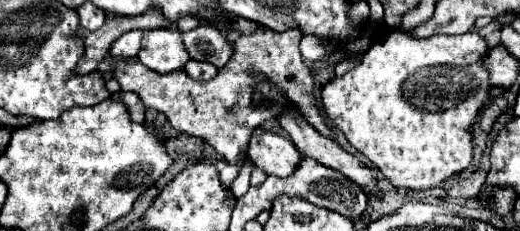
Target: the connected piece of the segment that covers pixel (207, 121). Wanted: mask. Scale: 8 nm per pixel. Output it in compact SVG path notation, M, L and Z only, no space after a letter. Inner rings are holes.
M260 28L254 34L238 36L230 62L212 80L194 80L184 70L158 74L148 66L142 66L138 60L118 62L114 66L114 80L120 84L122 92L136 92L146 108L162 112L172 128L192 136L202 136L226 158L228 164L234 162L234 166L242 168L246 156L240 154L248 146L252 130L264 120L282 114L288 102L296 104L298 112L304 114L304 118L314 124L320 134L334 138L334 132L326 126L324 116L314 104L314 80L298 50L300 38L300 28L290 28L286 32ZM250 72L266 72L268 82L254 80Z

